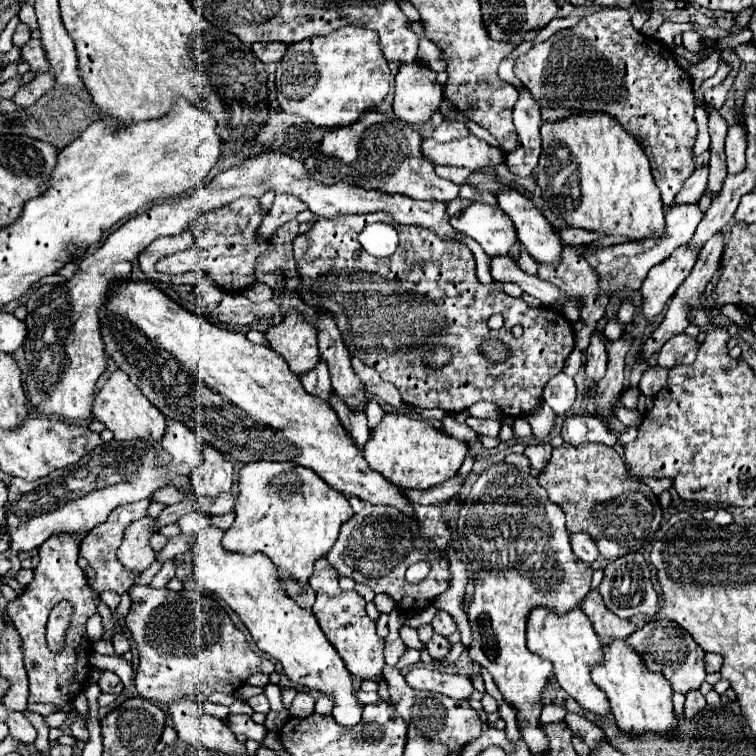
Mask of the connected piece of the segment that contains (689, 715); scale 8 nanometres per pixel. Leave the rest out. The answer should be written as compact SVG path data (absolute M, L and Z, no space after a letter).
M692 690L686 694L686 706L684 706L684 716L686 720L692 720L696 714L700 714L706 708L706 700L700 694L700 690Z

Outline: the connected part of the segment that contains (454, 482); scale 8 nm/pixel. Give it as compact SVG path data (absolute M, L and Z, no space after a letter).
M454 476L430 490L404 490L404 498L408 498L414 504L442 504L442 502L452 500L462 490L464 482L466 480Z

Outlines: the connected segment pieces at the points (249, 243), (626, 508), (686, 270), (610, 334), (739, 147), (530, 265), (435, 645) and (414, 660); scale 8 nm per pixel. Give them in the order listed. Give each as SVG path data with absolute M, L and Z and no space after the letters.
M238 198L230 206L224 206L216 212L202 214L198 222L192 226L194 246L188 248L186 252L176 252L176 254L160 258L160 262L156 262L156 270L164 274L178 274L178 272L182 274L188 270L202 270L226 292L236 294L244 290L248 284L256 280L254 276L256 258L268 246L268 242L258 242L254 236L264 214L266 212L260 212L256 198Z
M564 442L552 450L552 458L538 476L538 484L546 488L548 500L556 502L566 514L568 534L586 532L596 542L600 554L616 560L632 552L632 536L646 536L642 528L660 528L662 508L658 496L640 480L634 480L622 456L600 442L584 442L572 446Z
M680 246L670 258L666 258L662 264L654 266L648 272L648 278L640 288L642 292L640 308L644 320L654 320L656 316L660 316L666 302L676 294L678 286L692 272L696 256L698 256L696 250Z
M612 320L612 322L606 326L604 336L608 338L608 342L614 342L614 340L618 340L618 338L622 336L622 332L624 332L624 324L620 324L618 320Z
M734 122L728 128L728 136L726 136L726 166L728 166L728 174L738 174L744 170L746 166L746 130Z
M525 250L520 252L517 263L525 273L533 276L537 275L538 263Z
M434 634L432 640L426 644L426 650L434 660L442 660L450 652L450 644L448 644L448 640L444 636Z
M408 648L404 654L402 654L402 658L398 660L398 668L402 670L402 668L406 668L406 666L414 666L414 664L420 664L420 650L412 650L412 648Z

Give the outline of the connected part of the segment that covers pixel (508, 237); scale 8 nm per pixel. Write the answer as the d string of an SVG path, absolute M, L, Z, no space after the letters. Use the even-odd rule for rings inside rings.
M474 202L458 216L454 216L450 224L462 234L476 240L488 256L508 254L512 244L516 242L512 220L498 206Z

